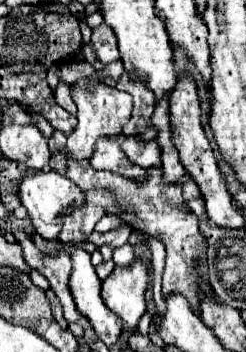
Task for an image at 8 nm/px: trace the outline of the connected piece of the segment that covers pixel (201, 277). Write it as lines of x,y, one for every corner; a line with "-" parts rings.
67,147
61,149
61,153
67,159
67,177
75,181
83,195
85,203
77,207
71,213
63,215
63,227
59,233
59,239
63,243
75,241
81,243
85,241
91,233
95,223
103,215
117,215
121,221
133,229
141,229
149,235
155,235
163,241
167,247
167,265
163,271
163,297
171,291
183,293
185,299
191,303
193,311
199,311
199,291
213,293
208,279
208,268
206,260
207,242
203,235
199,233
197,227
197,217
189,213
189,209
181,209
181,189
177,185
163,185
161,183
161,169
147,169
147,175
143,181
135,181
129,177
121,177
111,171
97,171
85,165
85,159
77,161
69,157

